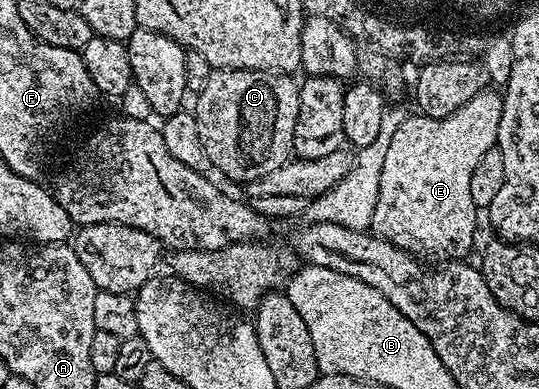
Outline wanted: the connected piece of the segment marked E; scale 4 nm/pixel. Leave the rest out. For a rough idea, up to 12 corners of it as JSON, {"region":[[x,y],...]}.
{"region":[[503,98],[395,129],[372,234],[461,261],[471,173],[496,148]]}

